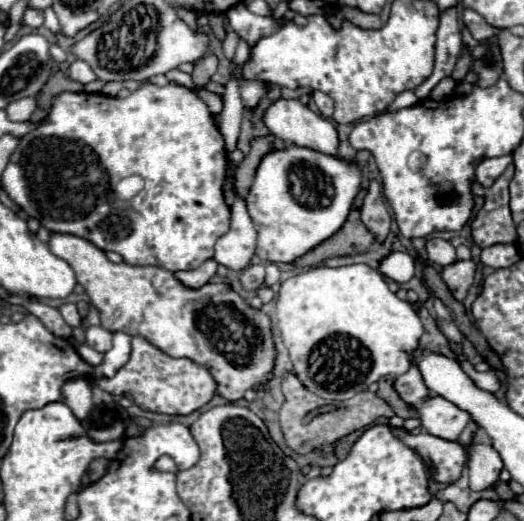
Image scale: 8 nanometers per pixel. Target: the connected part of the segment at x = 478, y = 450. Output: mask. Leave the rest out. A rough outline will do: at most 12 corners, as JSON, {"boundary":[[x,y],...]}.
{"boundary":[[473,437],[469,445],[469,485],[493,487],[503,469],[499,453]]}

